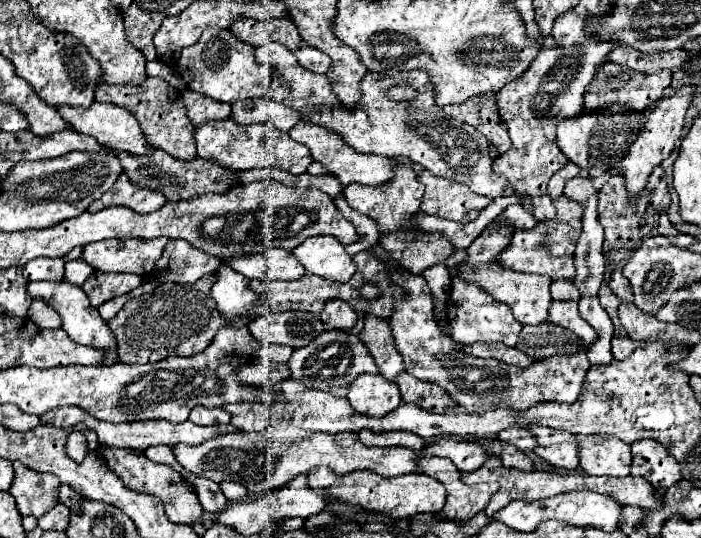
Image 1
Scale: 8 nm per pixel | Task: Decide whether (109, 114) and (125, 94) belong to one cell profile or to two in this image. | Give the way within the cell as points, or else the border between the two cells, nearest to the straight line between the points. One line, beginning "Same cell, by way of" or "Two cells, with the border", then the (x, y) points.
Two cells, with the border (95, 101), (99, 103), (112, 103), (127, 109), (139, 121), (148, 144), (155, 147), (156, 150)

